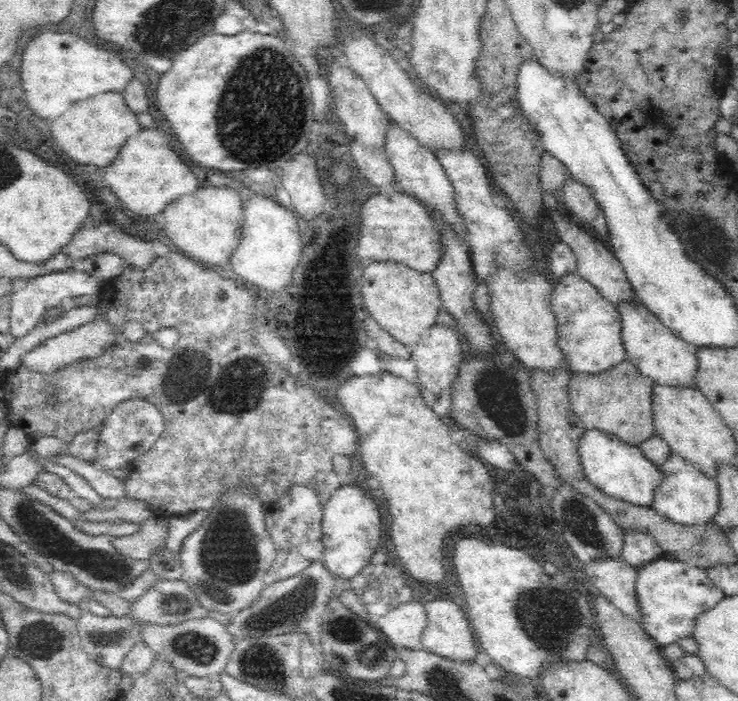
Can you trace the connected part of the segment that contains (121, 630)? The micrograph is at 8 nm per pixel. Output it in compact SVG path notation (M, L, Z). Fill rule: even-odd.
M82 610L80 616L76 616L76 622L82 648L92 660L108 670L120 670L126 652L136 640L144 638L138 628L132 628L130 618L98 616Z

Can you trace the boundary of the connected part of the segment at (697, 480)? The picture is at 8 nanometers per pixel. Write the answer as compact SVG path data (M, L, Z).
M676 452L668 454L668 458L658 466L658 472L662 480L654 488L654 496L650 502L652 508L678 524L706 524L714 520L718 512L718 486L712 476L708 476L704 470L696 468Z

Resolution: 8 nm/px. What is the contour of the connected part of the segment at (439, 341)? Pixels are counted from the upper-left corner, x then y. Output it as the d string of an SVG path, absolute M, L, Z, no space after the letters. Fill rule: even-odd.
M434 324L432 328L428 328L422 334L418 344L412 346L410 358L416 362L418 386L424 386L428 392L432 392L436 396L444 396L448 392L452 380L456 378L458 368L460 368L460 360L462 360L462 350L460 350L460 340L458 340L456 328Z

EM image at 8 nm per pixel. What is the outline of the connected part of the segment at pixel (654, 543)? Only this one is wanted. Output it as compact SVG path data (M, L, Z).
M620 526L622 530L622 558L634 568L654 562L664 554L664 548L648 528L640 526Z

